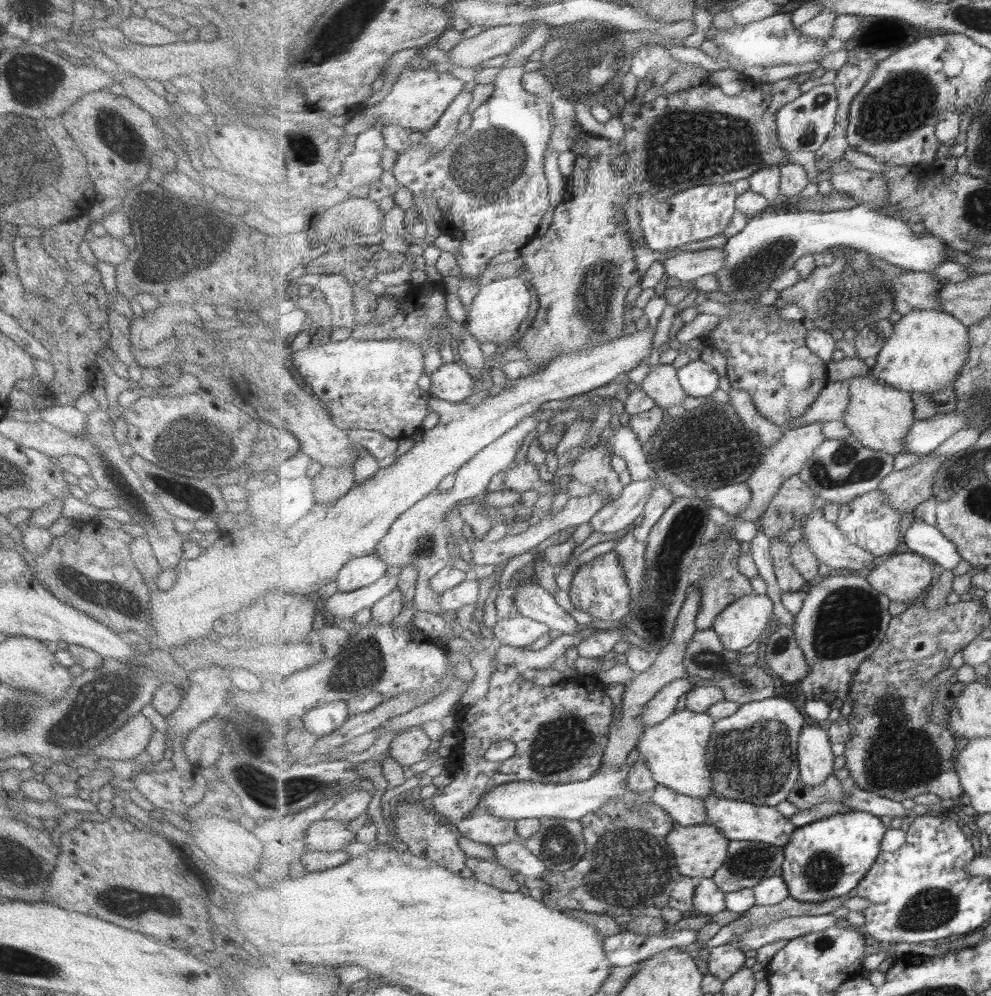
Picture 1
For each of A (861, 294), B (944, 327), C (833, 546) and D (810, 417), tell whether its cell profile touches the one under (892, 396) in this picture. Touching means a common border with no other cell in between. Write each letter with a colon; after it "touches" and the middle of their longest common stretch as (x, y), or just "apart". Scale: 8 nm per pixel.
A: apart
B: touches (883, 382)
C: apart
D: touches (850, 397)

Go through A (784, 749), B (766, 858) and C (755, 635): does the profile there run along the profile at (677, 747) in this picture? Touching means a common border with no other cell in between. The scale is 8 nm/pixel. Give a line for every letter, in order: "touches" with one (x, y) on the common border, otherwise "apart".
A: touches (707, 757)
B: apart
C: apart

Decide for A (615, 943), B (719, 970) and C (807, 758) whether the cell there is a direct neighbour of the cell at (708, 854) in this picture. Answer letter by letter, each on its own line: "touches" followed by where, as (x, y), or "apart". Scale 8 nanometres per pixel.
A: apart
B: apart
C: apart

